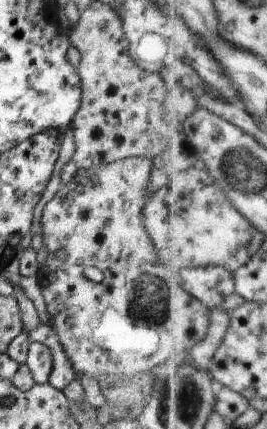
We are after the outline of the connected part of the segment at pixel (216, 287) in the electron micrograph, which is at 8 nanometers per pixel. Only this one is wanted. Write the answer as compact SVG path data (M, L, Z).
M223 266L189 268L183 271L184 287L213 309L237 290L235 273Z

